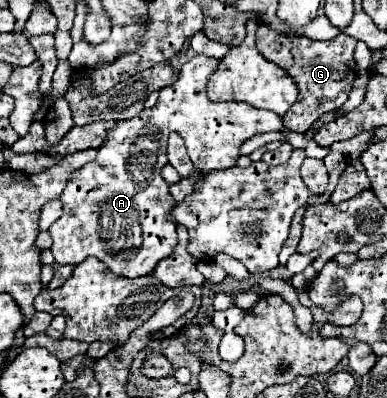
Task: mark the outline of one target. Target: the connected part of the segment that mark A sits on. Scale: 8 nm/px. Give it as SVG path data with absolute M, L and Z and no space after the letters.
M195 55L191 61L187 61L179 73L177 83L171 87L165 87L159 91L159 101L153 109L143 109L137 117L129 121L117 121L113 129L109 129L103 145L99 147L97 159L83 165L81 169L73 171L69 175L69 181L61 193L63 201L63 215L51 225L49 233L53 237L53 257L59 265L79 265L87 257L97 257L103 261L113 273L129 279L145 277L149 275L157 261L167 259L175 245L177 245L177 223L171 217L173 207L177 201L169 193L169 183L161 177L161 169L167 165L167 137L173 131L183 133L189 157L193 165L201 171L211 169L227 169L233 167L239 159L239 147L243 141L247 141L253 135L267 133L267 131L279 131L283 127L281 119L275 113L253 109L245 103L213 103L209 101L205 87L209 83L209 77L215 73L219 61Z

